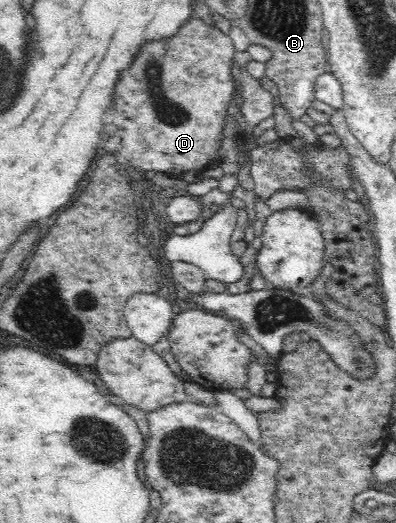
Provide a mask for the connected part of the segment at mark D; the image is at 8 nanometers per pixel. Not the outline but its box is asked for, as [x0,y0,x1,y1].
[112,18,235,174]

